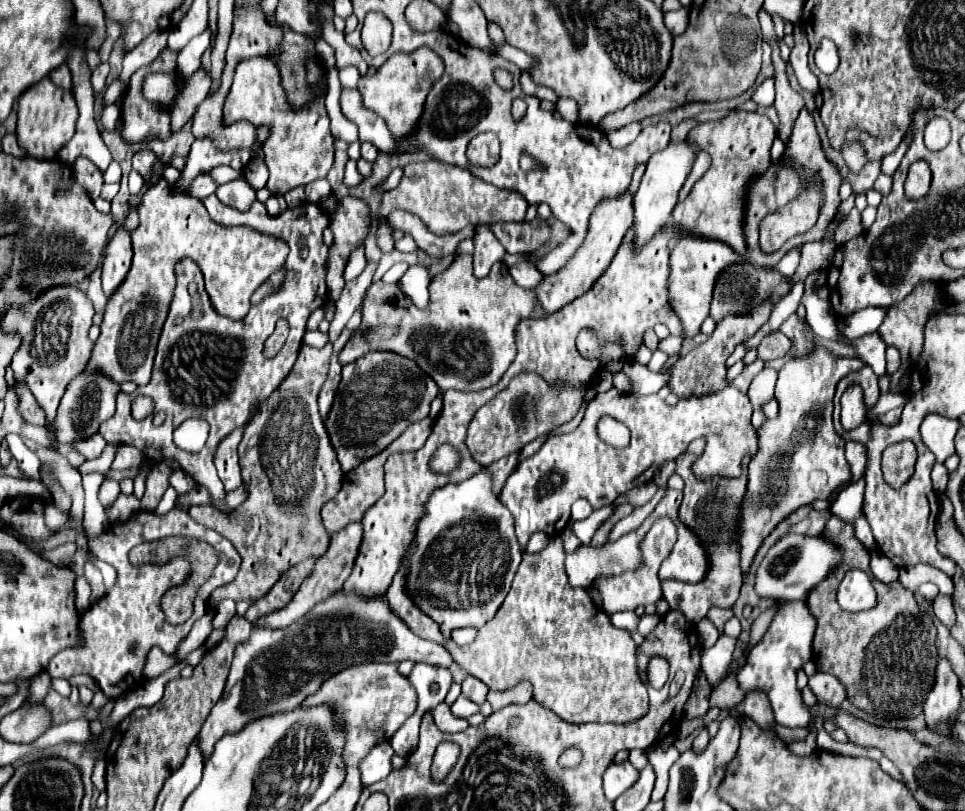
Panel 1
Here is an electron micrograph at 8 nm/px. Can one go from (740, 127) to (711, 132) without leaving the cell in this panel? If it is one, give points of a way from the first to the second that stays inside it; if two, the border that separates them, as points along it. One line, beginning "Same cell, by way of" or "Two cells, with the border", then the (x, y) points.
Same cell, by way of (726, 137)

